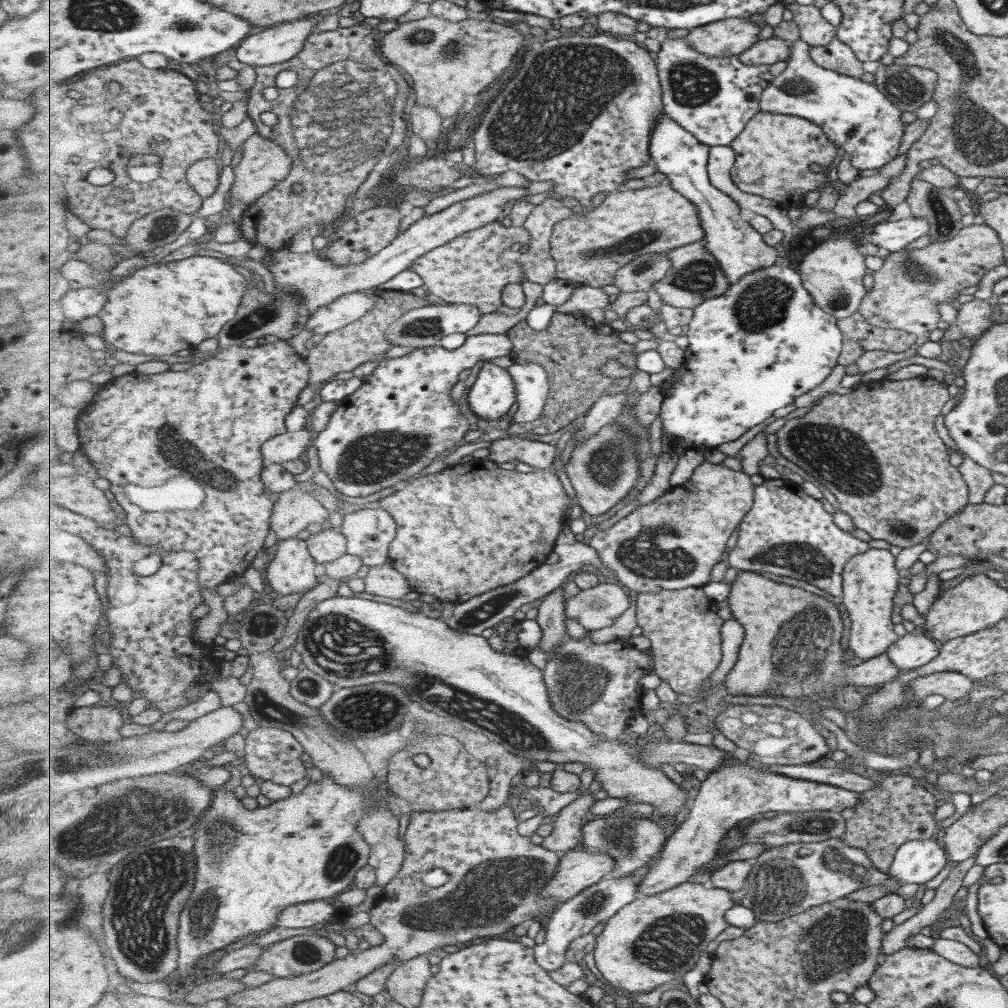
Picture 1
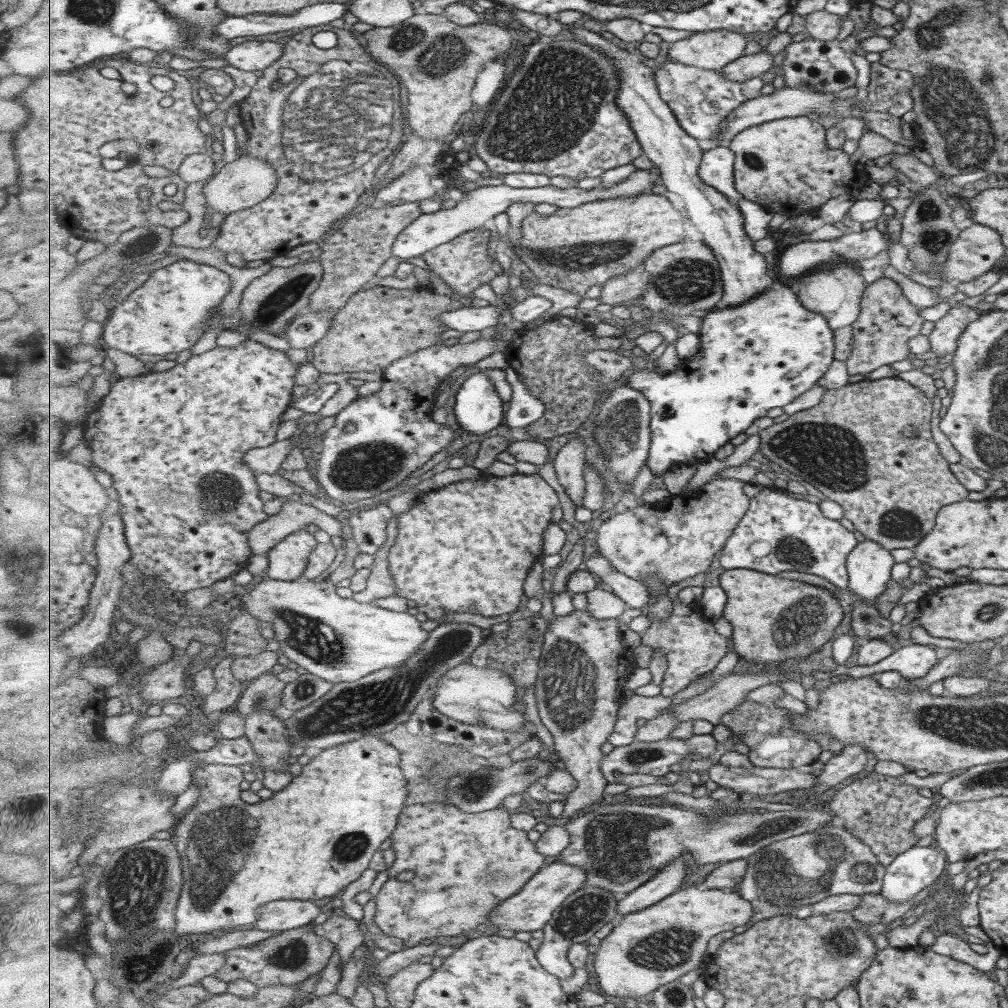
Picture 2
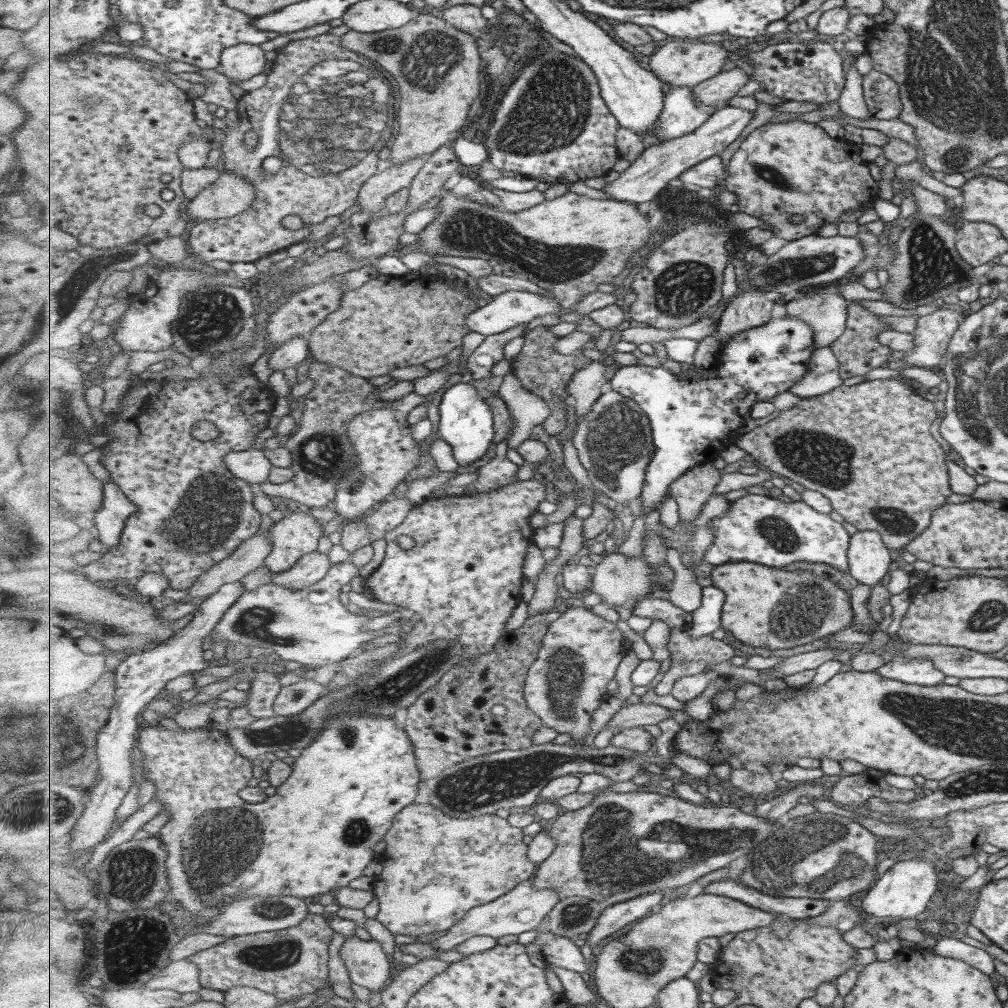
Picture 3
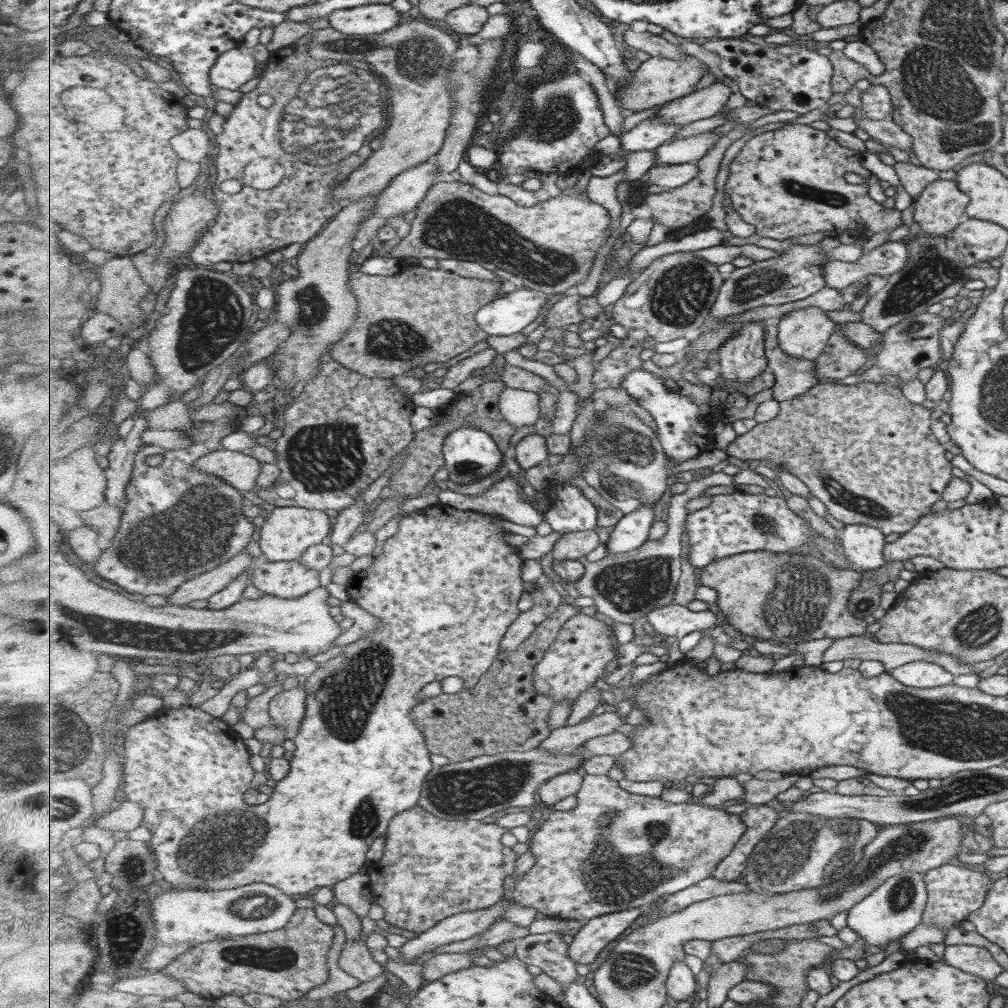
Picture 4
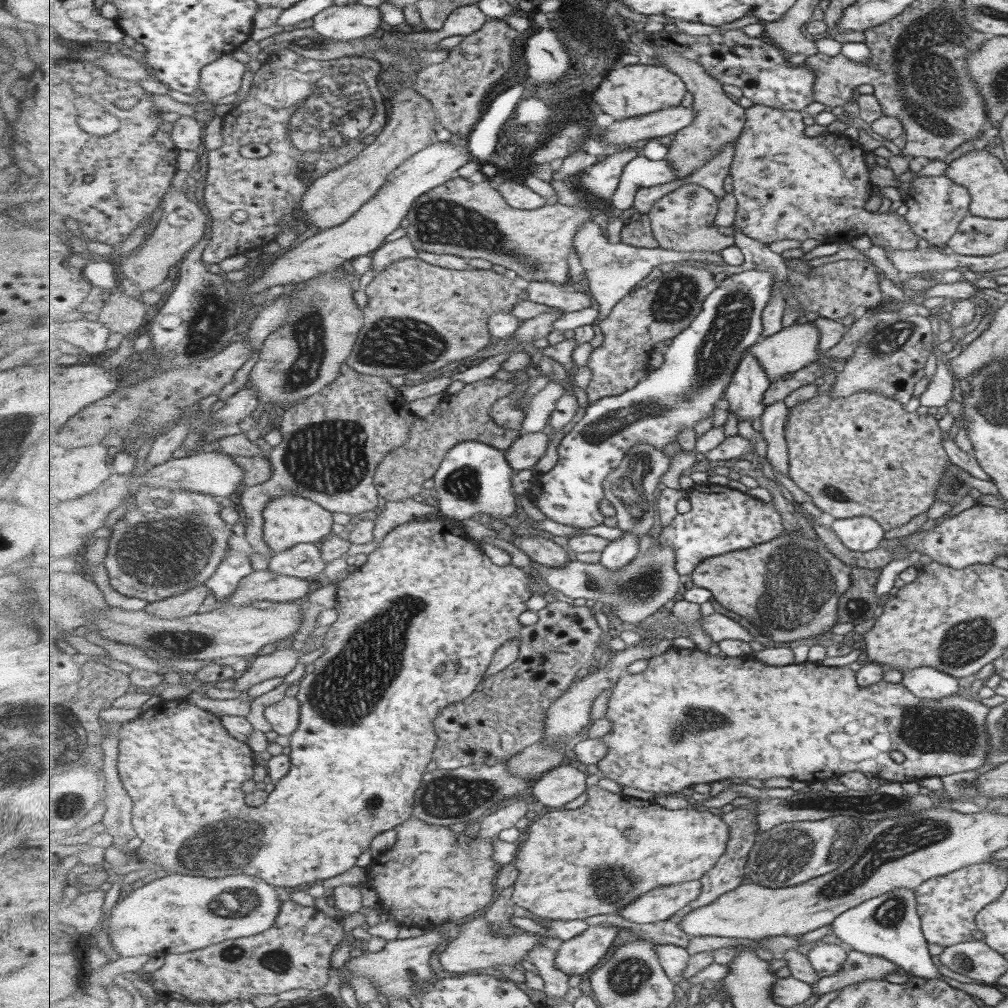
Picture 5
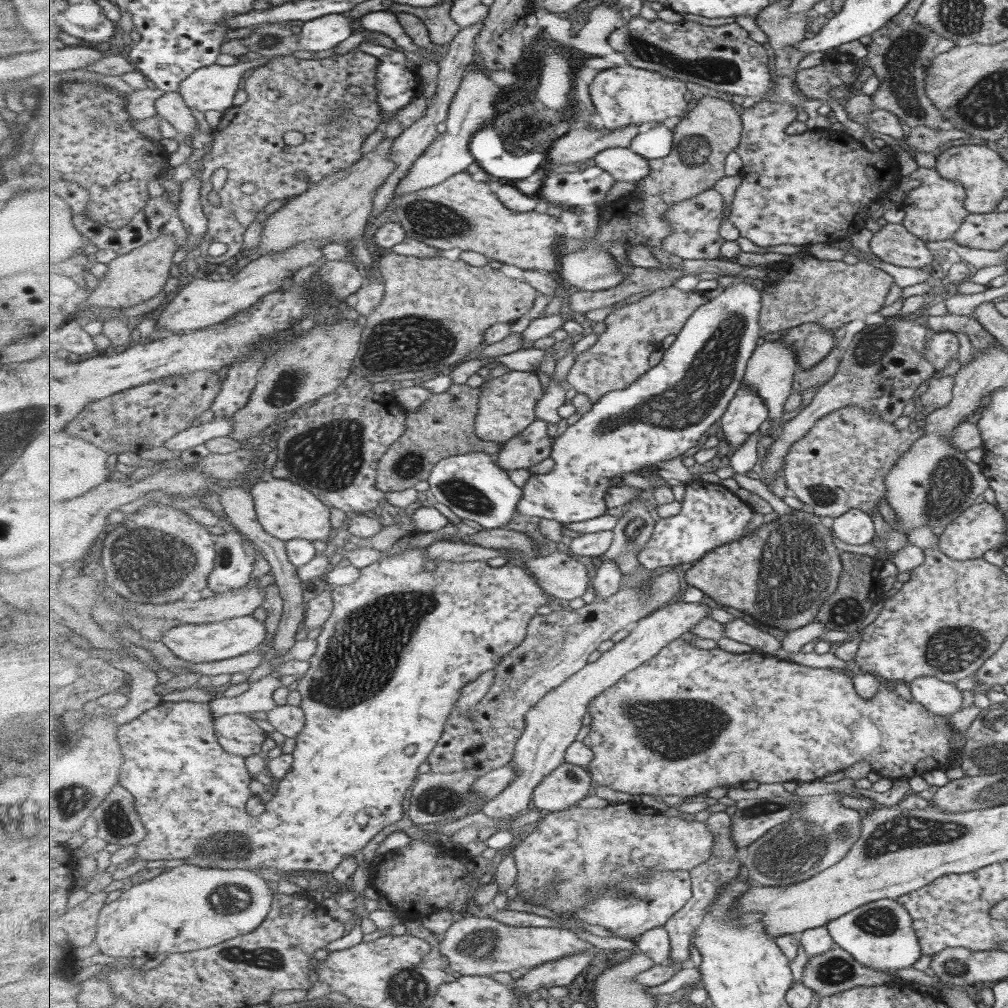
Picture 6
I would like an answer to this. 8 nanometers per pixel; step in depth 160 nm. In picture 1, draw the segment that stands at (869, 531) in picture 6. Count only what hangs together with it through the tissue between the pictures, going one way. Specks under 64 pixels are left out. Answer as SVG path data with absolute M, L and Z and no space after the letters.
M871 548L849 560L842 569L843 606L850 618L848 642L845 645L864 662L883 654L897 639L893 633L891 608L897 593L899 574L894 566L894 557L888 550Z

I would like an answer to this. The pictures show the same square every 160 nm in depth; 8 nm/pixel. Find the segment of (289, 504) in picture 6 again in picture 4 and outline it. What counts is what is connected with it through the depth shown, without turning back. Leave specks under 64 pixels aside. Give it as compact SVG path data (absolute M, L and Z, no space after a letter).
M293 505L267 508L265 521L259 528L257 541L270 562L289 562L300 560L306 555L307 548L327 542L334 530L334 519L322 510Z

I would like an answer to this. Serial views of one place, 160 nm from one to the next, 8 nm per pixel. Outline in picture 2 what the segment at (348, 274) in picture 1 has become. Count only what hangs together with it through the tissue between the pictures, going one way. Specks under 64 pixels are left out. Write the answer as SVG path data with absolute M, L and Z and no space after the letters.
M653 165L652 169L635 171L630 177L627 177L623 182L619 182L610 188L600 186L593 190L581 190L581 188L557 188L557 186L547 186L540 188L512 188L507 184L500 186L485 186L469 192L467 199L462 201L455 208L449 210L438 210L433 213L426 213L415 219L403 232L398 235L395 241L392 253L405 261L410 262L412 258L417 256L422 257L430 250L453 240L455 237L468 233L469 231L479 231L490 226L493 216L505 212L517 202L533 202L533 204L553 204L553 206L561 208L577 208L589 202L599 200L631 198L643 195L649 192L655 183L662 183L662 172L657 165Z

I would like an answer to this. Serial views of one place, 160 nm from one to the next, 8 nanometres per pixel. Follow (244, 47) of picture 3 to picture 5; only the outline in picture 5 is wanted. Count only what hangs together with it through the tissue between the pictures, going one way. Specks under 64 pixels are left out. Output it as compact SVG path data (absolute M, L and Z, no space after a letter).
M231 55L222 56L219 61L203 68L201 74L201 91L207 102L217 103L225 96L231 96L241 90L247 64L235 60Z

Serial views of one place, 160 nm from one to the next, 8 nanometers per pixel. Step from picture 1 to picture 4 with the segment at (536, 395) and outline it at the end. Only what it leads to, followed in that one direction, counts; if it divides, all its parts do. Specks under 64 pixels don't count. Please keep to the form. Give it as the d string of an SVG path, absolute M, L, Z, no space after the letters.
M513 477L502 479L482 495L468 497L447 489L440 490L437 494L438 500L459 509L498 514L500 518L523 526L536 527L543 524L544 516L539 511L533 510L531 504L519 499L522 484L513 480Z

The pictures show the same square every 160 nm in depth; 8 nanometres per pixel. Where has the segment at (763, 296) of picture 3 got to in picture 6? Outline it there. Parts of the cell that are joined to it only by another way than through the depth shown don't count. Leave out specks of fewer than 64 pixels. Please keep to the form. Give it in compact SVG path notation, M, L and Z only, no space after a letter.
M742 383L737 396L731 401L721 420L724 436L730 446L736 449L745 444L752 433L759 433L761 424L770 417L770 408L758 395L758 390Z

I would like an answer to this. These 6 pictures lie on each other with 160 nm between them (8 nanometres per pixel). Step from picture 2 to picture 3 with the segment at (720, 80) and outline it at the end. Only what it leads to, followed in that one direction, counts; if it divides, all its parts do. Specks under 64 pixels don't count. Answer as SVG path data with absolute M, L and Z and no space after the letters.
M670 88L654 138L666 141L692 135L718 110L718 106L700 104L695 99L695 88Z

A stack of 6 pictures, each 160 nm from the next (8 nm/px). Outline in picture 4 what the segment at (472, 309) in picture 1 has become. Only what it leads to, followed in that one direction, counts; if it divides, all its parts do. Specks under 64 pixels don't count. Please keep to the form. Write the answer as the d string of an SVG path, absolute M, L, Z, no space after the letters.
M529 288L512 291L481 308L476 321L489 335L511 336L539 318L549 304L549 297L545 292Z

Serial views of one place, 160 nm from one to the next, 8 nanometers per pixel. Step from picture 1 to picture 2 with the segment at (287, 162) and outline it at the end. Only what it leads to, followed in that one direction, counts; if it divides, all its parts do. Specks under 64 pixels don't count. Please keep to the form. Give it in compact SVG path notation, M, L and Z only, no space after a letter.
M240 157L230 163L219 165L217 173L206 182L205 199L207 199L207 207L212 208L214 212L227 216L255 207L273 195L278 182L278 173L270 162L263 160L262 157Z

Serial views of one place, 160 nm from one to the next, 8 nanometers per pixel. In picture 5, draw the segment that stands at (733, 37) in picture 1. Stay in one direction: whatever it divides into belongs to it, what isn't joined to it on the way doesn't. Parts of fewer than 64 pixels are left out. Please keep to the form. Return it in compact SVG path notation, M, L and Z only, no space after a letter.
M644 64L633 66L619 65L615 66L613 72L606 74L605 78L600 83L595 92L595 102L601 106L604 113L610 115L613 119L631 119L661 111L663 108L679 106L687 92L689 92L689 90L683 78L679 77L677 73L667 69L665 66L646 66Z

